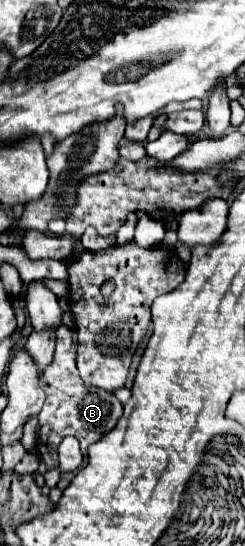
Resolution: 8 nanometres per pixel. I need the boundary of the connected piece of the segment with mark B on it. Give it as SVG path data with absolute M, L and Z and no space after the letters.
M61 325L61 329L57 329L57 347L55 347L55 357L53 361L43 369L41 375L41 387L47 395L43 409L39 411L39 443L37 443L37 453L39 459L45 463L47 469L57 467L57 447L63 441L63 437L73 435L83 449L85 461L87 461L87 447L95 441L99 441L105 433L109 433L119 417L123 415L123 405L119 403L119 399L103 389L93 389L87 387L81 377L79 371L75 367L75 339L73 339L73 331L67 325Z

